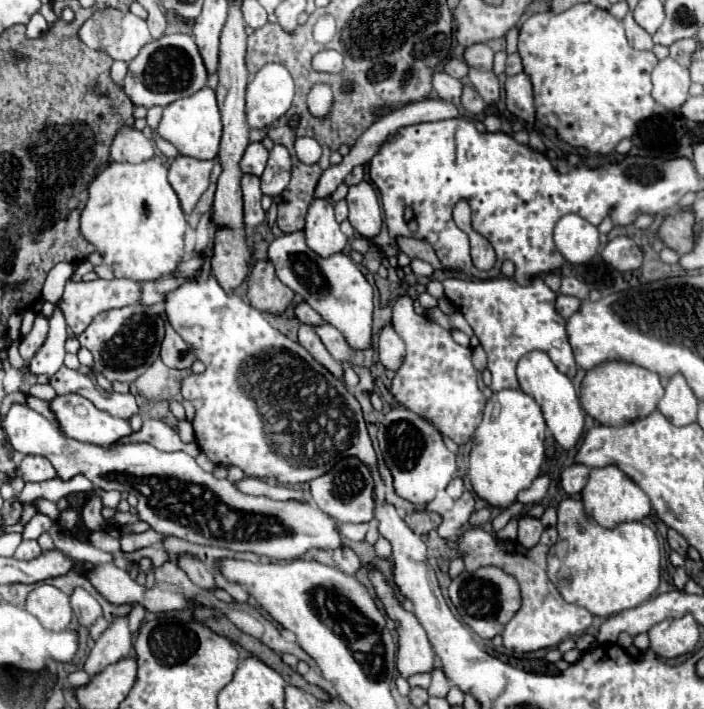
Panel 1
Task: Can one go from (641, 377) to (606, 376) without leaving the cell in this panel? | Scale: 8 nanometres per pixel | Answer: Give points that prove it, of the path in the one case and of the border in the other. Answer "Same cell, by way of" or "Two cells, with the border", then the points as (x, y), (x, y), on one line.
Same cell, by way of (623, 373)

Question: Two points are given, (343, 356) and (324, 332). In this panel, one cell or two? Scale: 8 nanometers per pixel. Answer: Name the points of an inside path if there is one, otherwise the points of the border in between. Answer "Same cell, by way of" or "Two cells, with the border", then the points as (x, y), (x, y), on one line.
Same cell, by way of (331, 345)

